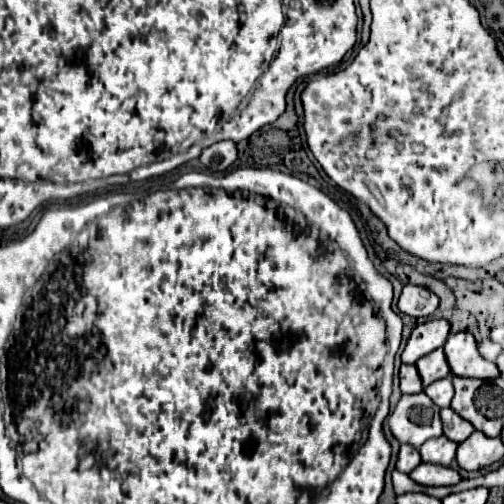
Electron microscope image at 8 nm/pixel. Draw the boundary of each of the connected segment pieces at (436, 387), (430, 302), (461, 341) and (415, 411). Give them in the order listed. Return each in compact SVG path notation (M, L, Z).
M448 376L448 378L442 378L442 380L426 386L424 392L426 392L440 408L446 408L446 406L450 406L450 400L452 400L452 396L454 396L452 378L450 378L450 376Z
M404 286L398 310L412 318L428 318L438 308L438 296L422 286Z
M456 332L444 344L444 352L450 364L452 374L480 380L494 380L500 376L500 370L494 362L488 362L480 356L476 340L470 332Z
M424 392L402 394L396 410L388 418L388 426L400 444L420 448L426 440L442 436L442 420L438 412L440 408Z

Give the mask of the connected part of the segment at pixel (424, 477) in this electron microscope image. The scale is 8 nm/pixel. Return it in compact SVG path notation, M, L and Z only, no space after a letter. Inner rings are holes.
M420 464L410 472L410 478L418 484L424 486L450 486L458 484L462 480L460 472L450 466L440 466L440 464Z

